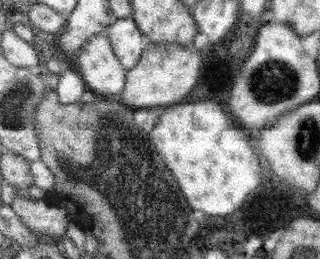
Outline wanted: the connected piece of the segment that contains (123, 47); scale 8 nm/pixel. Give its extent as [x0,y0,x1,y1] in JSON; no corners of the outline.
[106,17,149,71]

